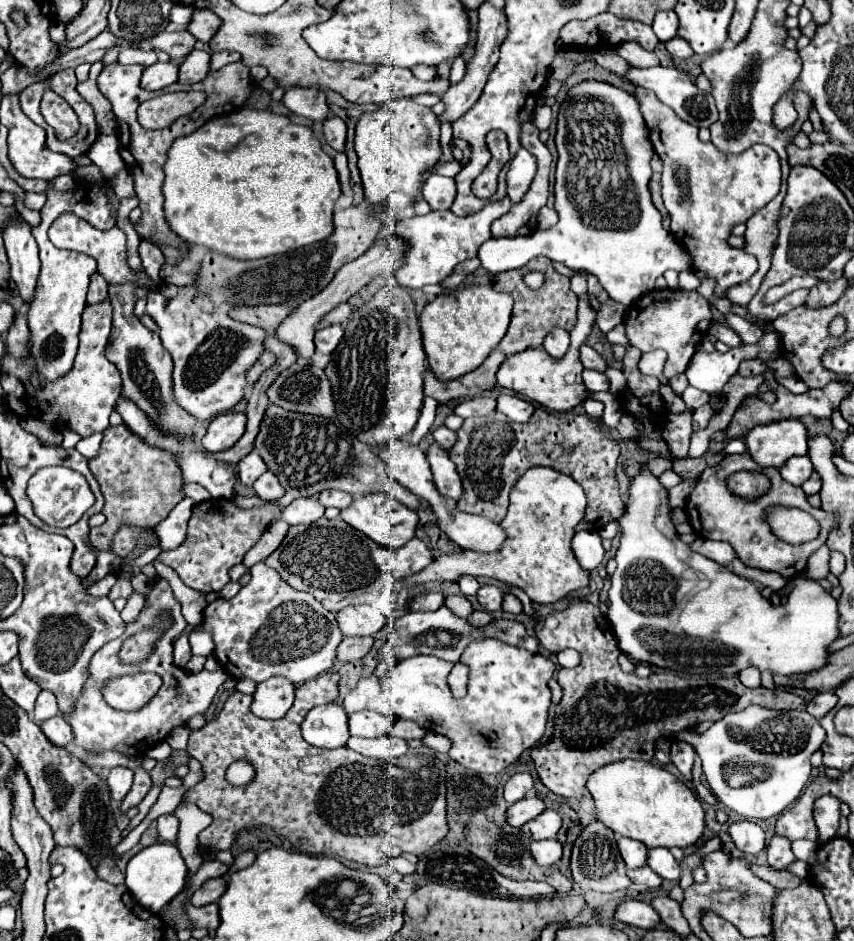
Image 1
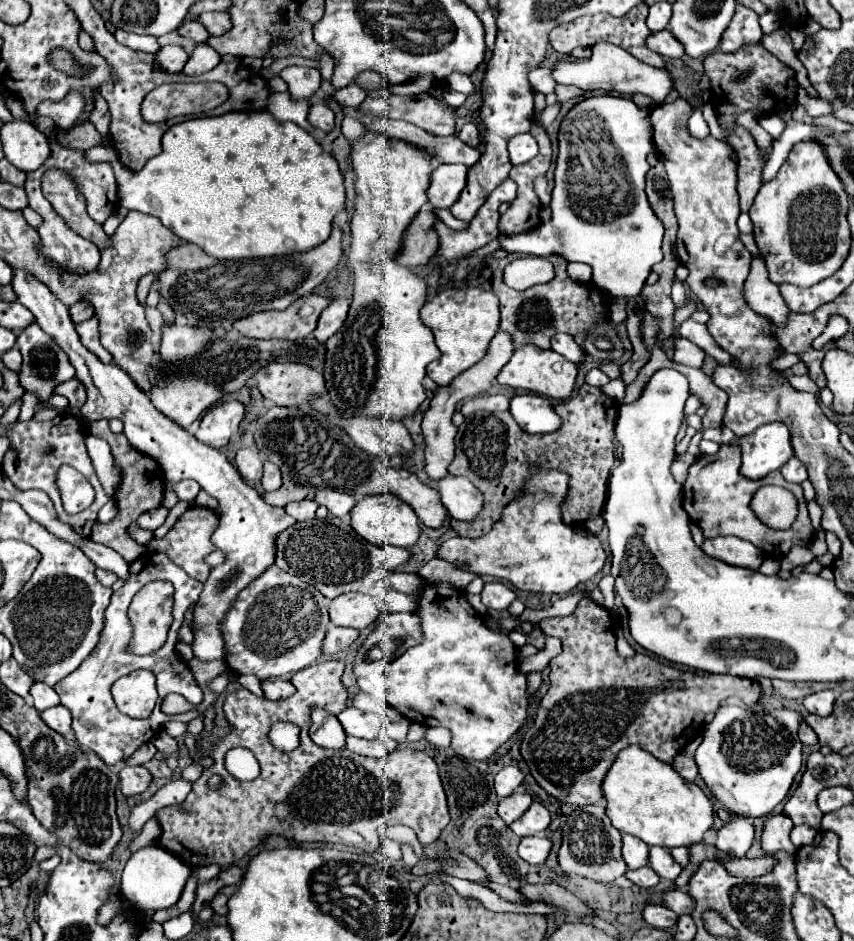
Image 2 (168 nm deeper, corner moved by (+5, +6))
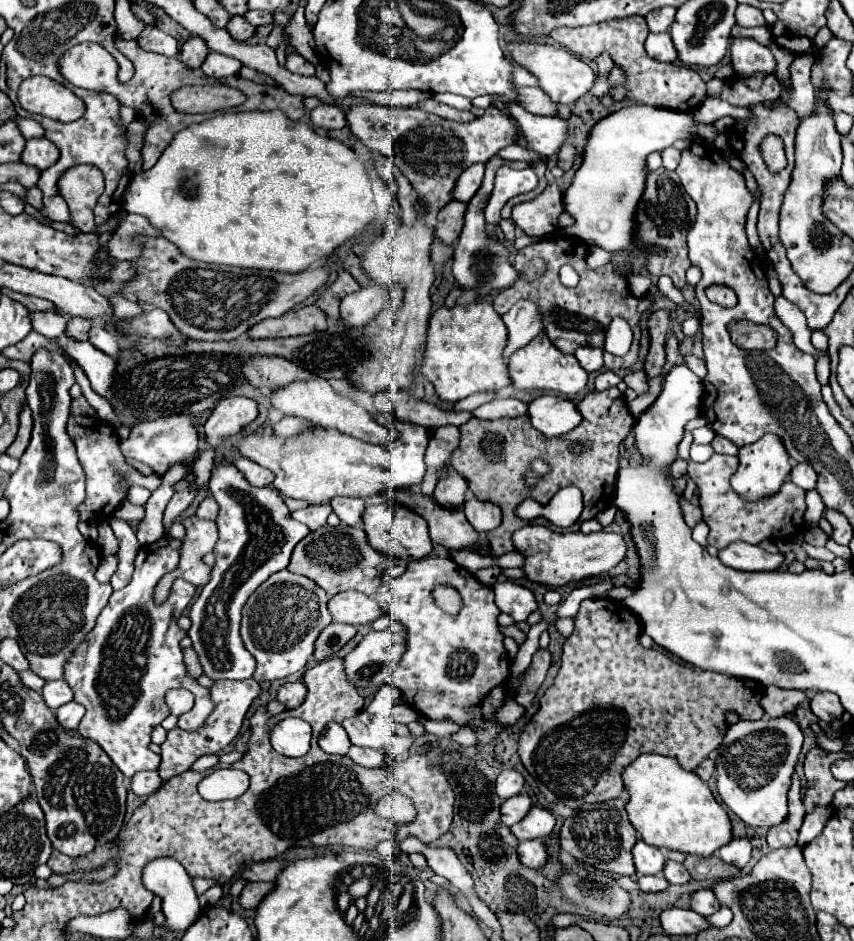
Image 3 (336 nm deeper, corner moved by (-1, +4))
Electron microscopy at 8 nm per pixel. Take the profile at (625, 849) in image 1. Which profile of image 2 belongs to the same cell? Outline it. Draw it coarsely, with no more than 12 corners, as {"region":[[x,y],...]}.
{"region":[[624,835],[622,855],[628,869],[648,865],[650,847]]}

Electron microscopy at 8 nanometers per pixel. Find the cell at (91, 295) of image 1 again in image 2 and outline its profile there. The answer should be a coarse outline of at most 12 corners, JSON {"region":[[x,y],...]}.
{"region":[[86,301],[70,307],[76,325],[90,319],[94,309]]}

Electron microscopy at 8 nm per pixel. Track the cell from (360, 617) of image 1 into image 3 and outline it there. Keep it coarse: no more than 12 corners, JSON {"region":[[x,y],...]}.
{"region":[[356,591],[330,597],[334,621],[372,623],[382,615],[376,599]]}

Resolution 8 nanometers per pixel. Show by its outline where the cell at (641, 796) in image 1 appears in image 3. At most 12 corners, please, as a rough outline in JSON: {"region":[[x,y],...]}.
{"region":[[644,753],[624,769],[648,845],[712,855],[724,807],[696,773]]}

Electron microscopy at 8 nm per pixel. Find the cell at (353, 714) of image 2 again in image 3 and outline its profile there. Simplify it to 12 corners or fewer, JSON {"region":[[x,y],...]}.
{"region":[[368,711],[344,719],[354,745],[382,749],[394,735],[392,723]]}

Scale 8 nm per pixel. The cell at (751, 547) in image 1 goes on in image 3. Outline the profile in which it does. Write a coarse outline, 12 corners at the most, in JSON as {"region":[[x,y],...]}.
{"region":[[738,457],[690,461],[708,543],[792,541],[804,491],[788,479],[758,501],[730,485]]}

